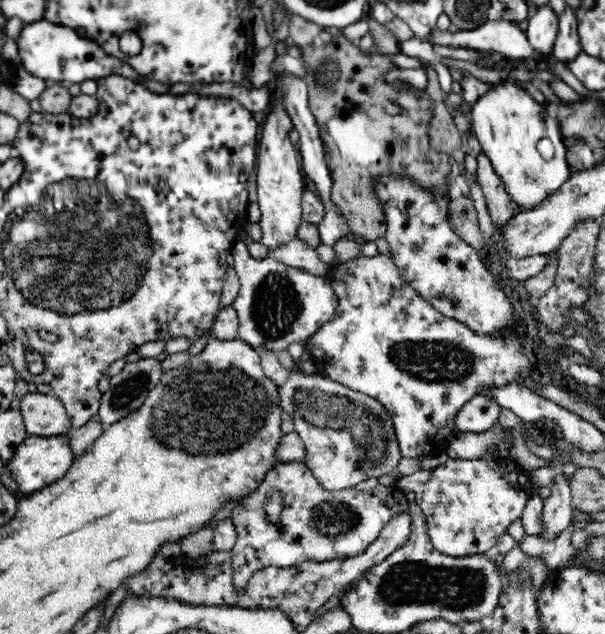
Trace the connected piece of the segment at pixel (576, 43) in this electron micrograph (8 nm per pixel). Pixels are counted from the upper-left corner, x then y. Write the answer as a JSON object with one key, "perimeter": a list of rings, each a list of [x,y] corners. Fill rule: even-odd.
{"perimeter":[[[567,6],[558,20],[559,34],[554,47],[554,56],[566,67],[569,67],[583,52],[577,30],[577,19],[573,17],[573,10]]]}

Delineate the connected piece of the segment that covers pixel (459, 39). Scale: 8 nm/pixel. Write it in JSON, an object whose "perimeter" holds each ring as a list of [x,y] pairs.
{"perimeter":[[[506,19],[490,20],[484,25],[478,26],[476,29],[468,31],[439,31],[434,30],[433,34],[436,37],[436,44],[447,44],[454,48],[470,48],[470,50],[477,50],[482,54],[498,53],[501,54],[504,60],[523,60],[533,55],[532,47],[527,40],[527,35],[519,26],[520,22],[510,21]]]}

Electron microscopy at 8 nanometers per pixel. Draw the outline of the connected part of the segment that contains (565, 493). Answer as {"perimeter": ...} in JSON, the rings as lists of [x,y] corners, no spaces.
{"perimeter":[[[558,472],[550,482],[552,493],[546,498],[543,508],[543,525],[547,538],[555,538],[570,523],[574,522],[576,509],[572,499],[570,479]]]}

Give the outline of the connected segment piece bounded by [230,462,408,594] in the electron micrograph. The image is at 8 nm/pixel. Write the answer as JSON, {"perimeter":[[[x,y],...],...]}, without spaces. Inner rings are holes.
{"perimeter":[[[282,463],[269,470],[264,479],[257,484],[254,491],[240,497],[232,512],[230,523],[236,529],[236,541],[231,549],[233,566],[232,591],[242,594],[246,592],[252,575],[266,567],[288,568],[298,566],[304,561],[330,560],[332,558],[352,558],[363,554],[368,546],[380,535],[380,532],[394,514],[408,507],[406,492],[395,484],[384,486],[379,482],[372,488],[338,487],[328,489],[324,481],[318,479],[312,468],[304,463]],[[278,493],[282,500],[282,510],[278,521],[271,520],[266,514],[266,504],[270,494]]]}

